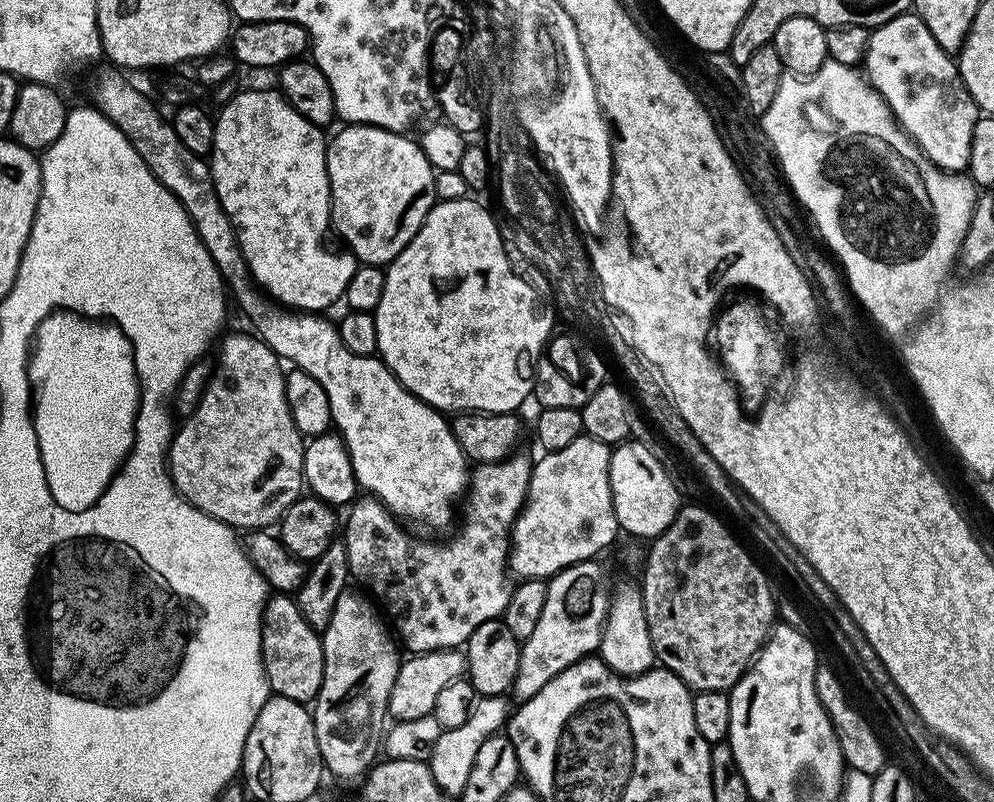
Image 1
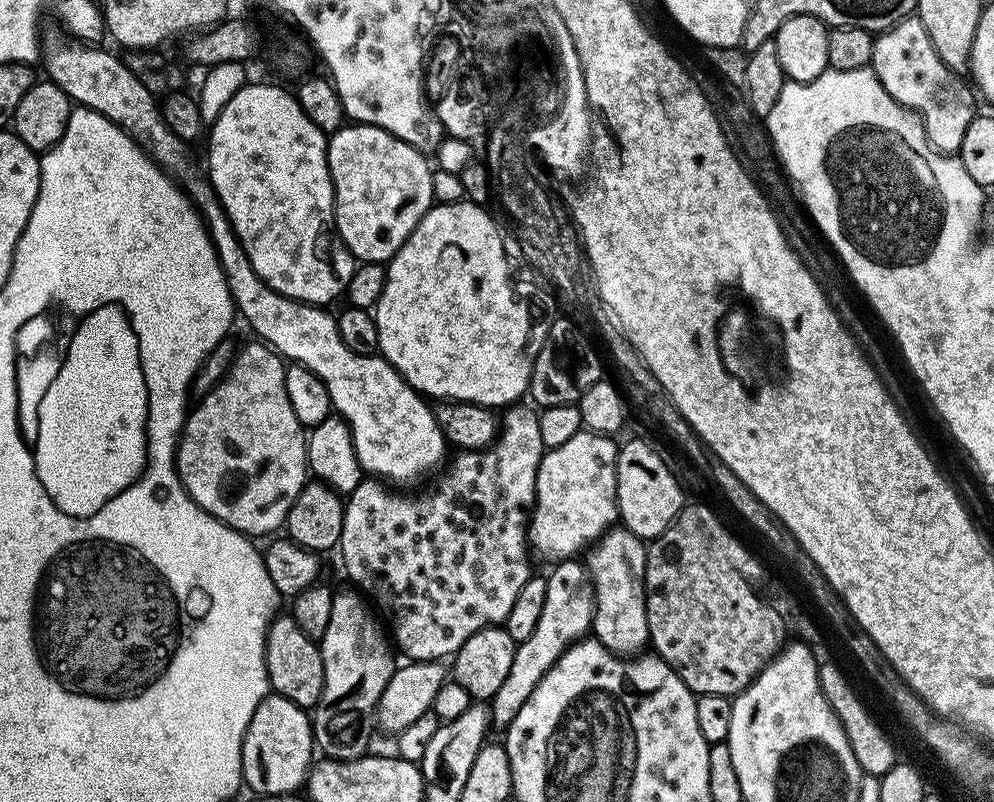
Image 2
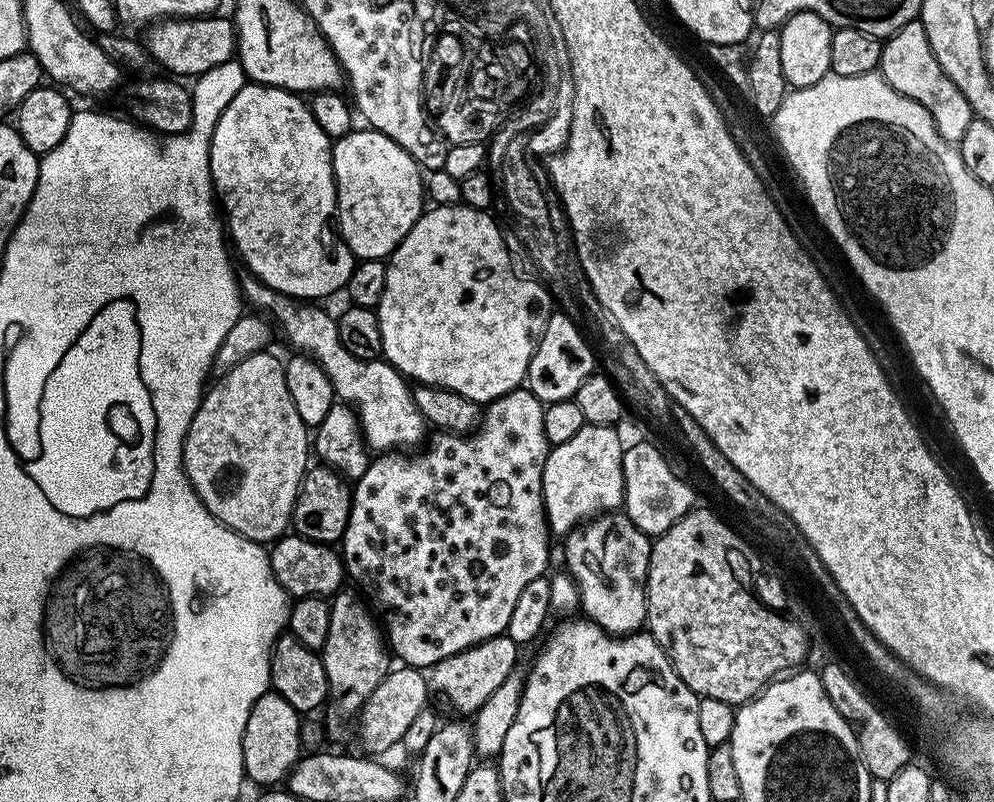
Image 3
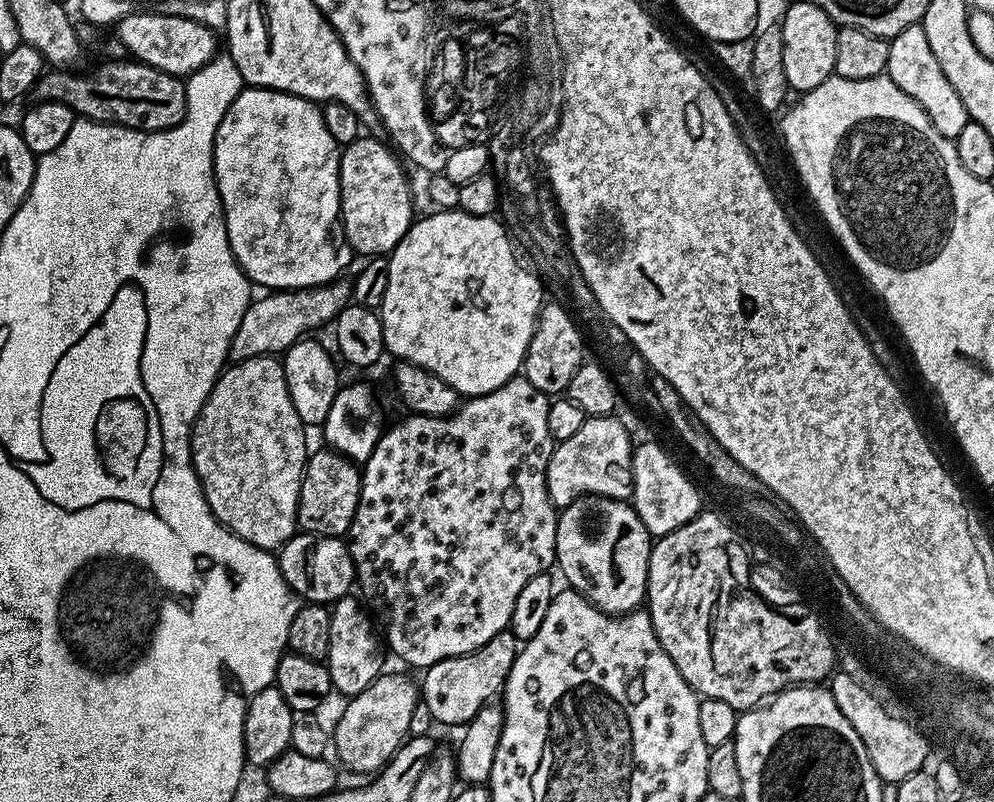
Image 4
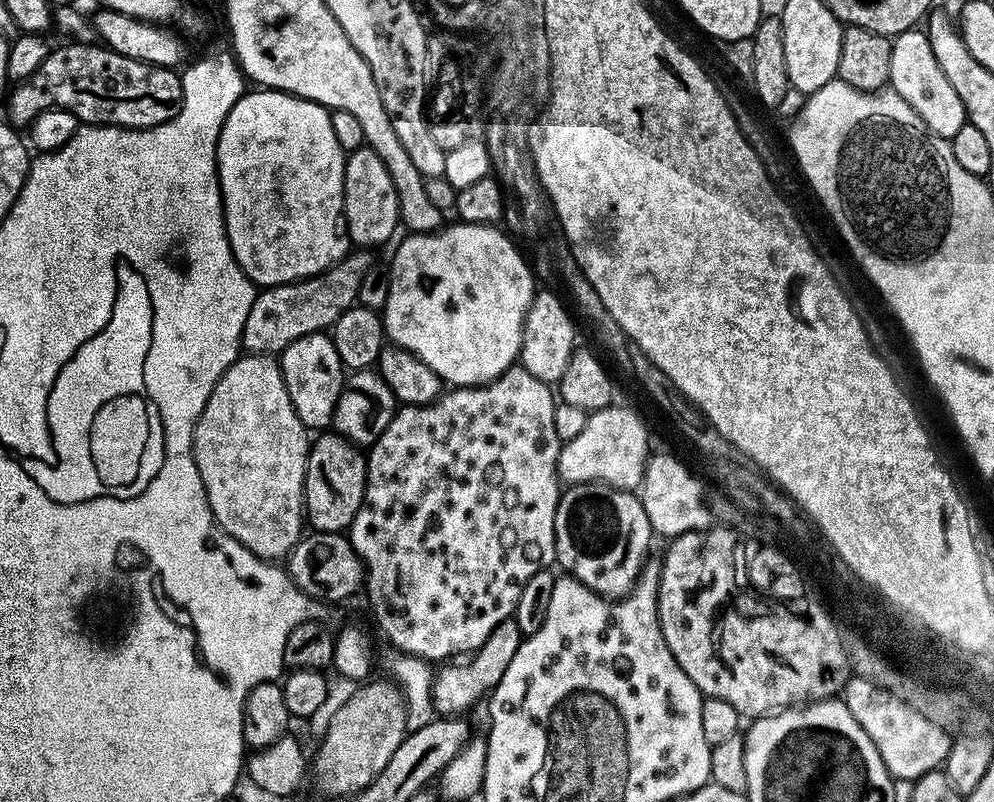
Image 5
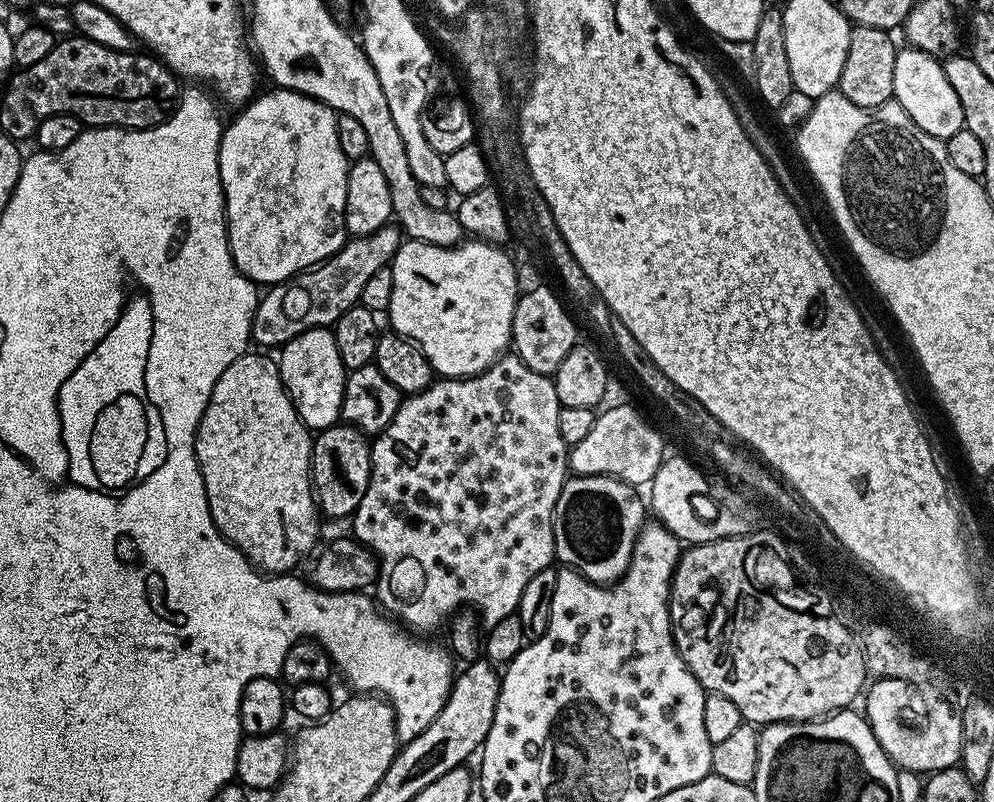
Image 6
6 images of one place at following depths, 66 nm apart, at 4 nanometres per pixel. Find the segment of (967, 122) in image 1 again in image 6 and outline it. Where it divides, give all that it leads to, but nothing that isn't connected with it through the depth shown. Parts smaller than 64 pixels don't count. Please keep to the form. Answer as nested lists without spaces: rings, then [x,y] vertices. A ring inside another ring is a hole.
[[[911,46],[901,47],[897,51],[892,95],[895,103],[900,104],[902,110],[906,110],[906,114],[910,114],[910,118],[914,118],[914,122],[934,138],[946,142],[966,126],[962,102],[958,94],[954,94],[950,78],[946,78],[944,65],[930,53]]]

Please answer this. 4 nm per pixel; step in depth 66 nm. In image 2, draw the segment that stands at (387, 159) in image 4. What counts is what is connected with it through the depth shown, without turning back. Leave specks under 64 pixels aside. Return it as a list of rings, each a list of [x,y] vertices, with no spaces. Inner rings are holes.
[[[345,123],[328,141],[334,227],[360,262],[387,262],[433,207],[433,165],[425,153],[373,124]]]

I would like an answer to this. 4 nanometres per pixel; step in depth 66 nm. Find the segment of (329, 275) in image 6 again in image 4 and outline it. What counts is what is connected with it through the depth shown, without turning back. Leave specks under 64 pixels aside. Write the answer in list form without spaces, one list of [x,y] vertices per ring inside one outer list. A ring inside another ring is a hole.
[[[348,278],[334,280],[330,284],[320,284],[317,288],[297,288],[295,290],[272,290],[264,297],[253,299],[234,338],[230,342],[228,359],[232,364],[246,362],[250,358],[283,354],[305,334],[312,334],[315,328],[323,324],[331,325],[336,315],[350,303],[352,281]]]

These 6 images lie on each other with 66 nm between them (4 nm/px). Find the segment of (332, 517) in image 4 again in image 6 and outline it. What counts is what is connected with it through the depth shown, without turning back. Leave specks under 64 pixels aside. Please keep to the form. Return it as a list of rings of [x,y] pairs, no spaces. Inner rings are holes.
[[[337,422],[329,428],[321,428],[315,433],[312,441],[312,486],[319,511],[325,517],[333,516],[340,520],[351,517],[356,507],[362,502],[362,494],[366,494],[366,486],[372,477],[372,446],[369,437],[358,431],[352,424]]]

